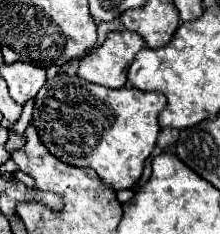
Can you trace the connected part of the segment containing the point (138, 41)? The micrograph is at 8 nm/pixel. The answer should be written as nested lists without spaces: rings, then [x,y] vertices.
[[[130,30],[110,32],[102,46],[90,50],[80,60],[78,76],[106,88],[124,88],[128,82],[128,66],[142,48],[144,40],[140,34]]]

